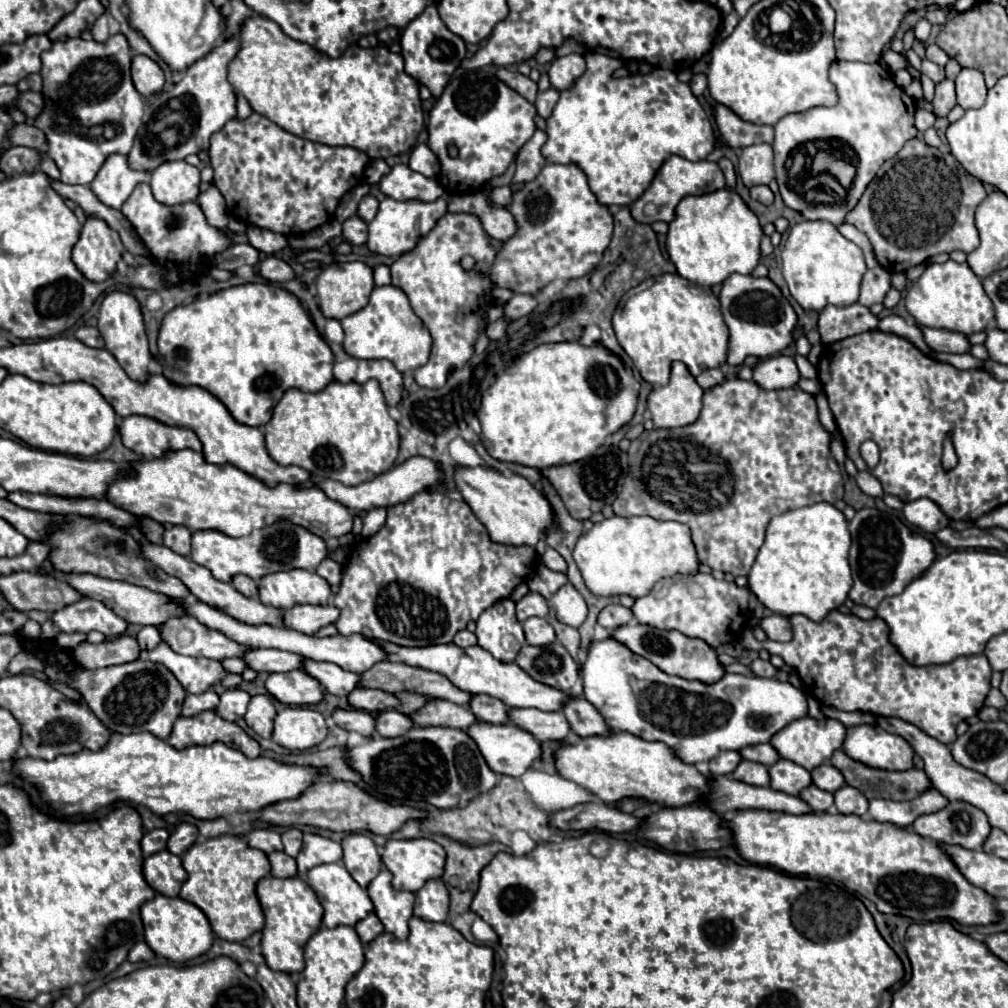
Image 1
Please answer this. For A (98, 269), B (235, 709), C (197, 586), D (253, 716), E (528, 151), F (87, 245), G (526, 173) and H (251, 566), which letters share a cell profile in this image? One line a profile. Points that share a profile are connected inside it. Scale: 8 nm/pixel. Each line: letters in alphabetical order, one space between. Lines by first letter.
A F
B
C
D
E G
H

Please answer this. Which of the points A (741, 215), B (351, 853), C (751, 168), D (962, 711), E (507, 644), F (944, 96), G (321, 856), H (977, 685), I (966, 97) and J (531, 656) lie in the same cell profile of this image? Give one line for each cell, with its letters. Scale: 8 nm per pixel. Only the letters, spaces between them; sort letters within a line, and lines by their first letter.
A
B
C
D H
E
F
G
I
J

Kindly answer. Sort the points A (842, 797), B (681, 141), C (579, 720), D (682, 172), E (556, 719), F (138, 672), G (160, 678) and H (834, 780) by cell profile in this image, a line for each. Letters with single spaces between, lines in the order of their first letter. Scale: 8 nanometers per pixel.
A
B
C
D
E
F G
H

